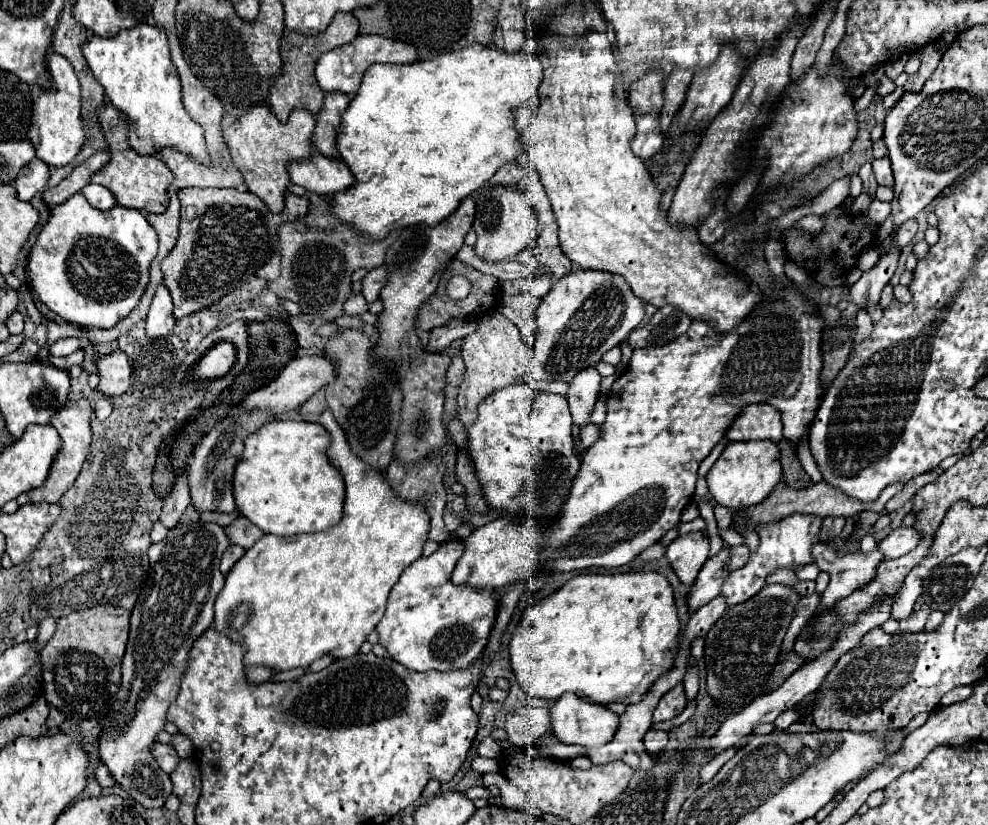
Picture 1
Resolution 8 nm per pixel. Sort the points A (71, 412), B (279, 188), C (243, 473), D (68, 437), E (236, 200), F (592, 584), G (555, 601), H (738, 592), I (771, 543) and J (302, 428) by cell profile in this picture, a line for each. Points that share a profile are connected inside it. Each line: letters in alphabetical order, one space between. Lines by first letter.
A D
B
C J
E
F G
H I

